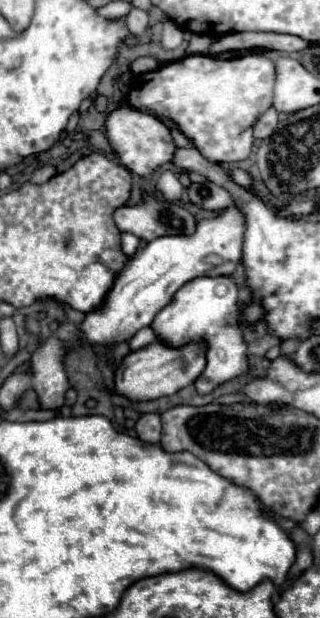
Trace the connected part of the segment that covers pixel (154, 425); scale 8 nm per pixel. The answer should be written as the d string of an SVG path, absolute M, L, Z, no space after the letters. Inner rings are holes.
M157 413L141 415L139 421L135 423L135 431L137 431L141 441L159 443L159 439L161 439L161 417Z

